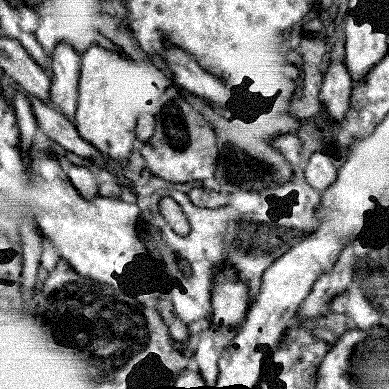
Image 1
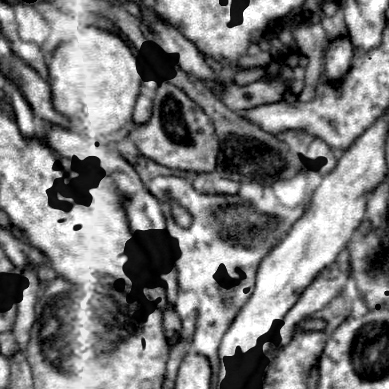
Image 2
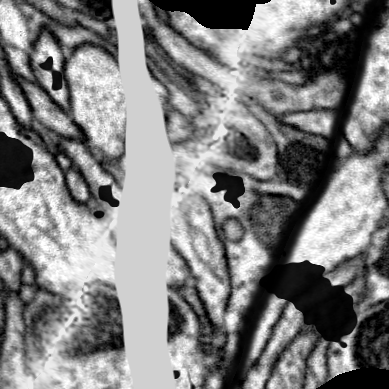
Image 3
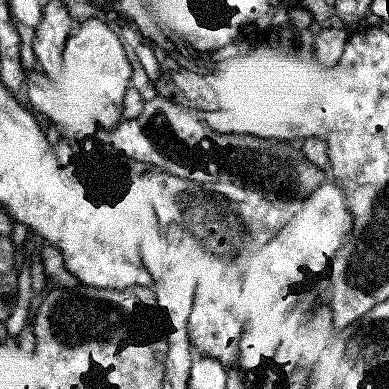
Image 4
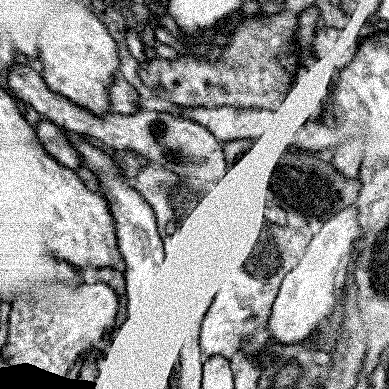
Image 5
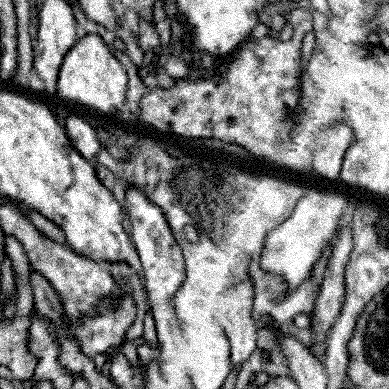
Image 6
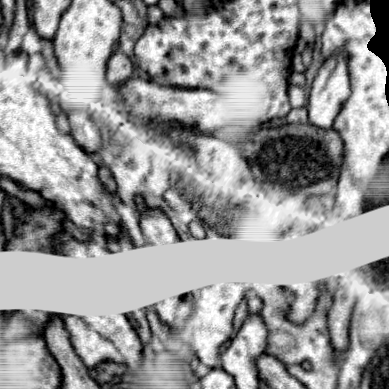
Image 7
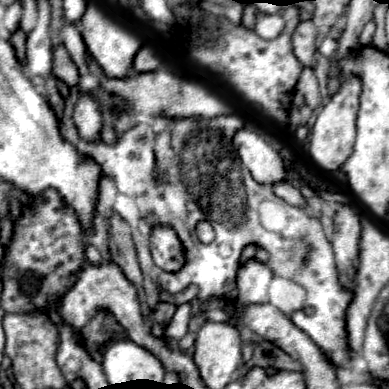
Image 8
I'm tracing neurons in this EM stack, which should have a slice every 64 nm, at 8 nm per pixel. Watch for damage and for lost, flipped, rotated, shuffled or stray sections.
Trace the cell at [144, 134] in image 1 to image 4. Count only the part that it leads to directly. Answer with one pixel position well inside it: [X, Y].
[133, 105]

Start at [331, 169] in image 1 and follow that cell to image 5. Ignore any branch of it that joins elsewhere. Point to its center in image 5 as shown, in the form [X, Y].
[348, 159]

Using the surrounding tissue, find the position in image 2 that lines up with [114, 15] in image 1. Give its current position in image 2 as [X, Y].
[114, 4]

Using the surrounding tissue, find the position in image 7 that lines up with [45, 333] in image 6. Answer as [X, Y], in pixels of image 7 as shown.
[57, 359]

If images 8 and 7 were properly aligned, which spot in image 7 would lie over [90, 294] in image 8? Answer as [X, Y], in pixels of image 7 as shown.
[93, 335]

